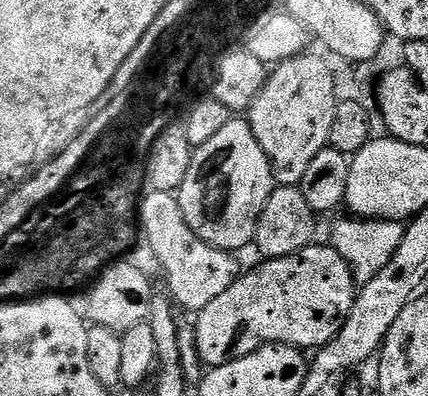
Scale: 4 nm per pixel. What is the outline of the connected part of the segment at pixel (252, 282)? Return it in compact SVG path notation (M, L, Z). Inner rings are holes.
M331 245L304 247L290 257L264 259L261 267L241 274L226 289L226 293L214 297L206 309L195 316L197 353L209 368L221 367L235 359L246 357L268 343L285 343L287 347L319 349L325 347L342 329L346 317L356 300L358 284L352 276L350 265Z

